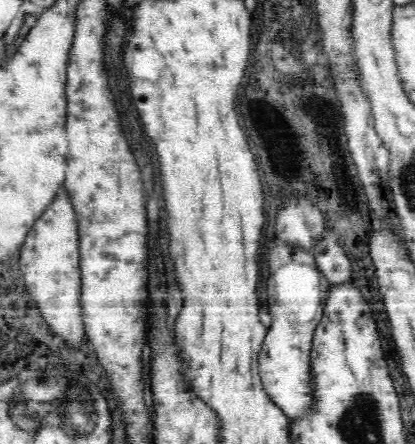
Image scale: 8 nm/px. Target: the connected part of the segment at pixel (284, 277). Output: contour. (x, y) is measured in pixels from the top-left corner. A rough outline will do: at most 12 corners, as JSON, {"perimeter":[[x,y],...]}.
{"perimeter":[[275,238],[272,323],[259,353],[270,401],[313,406],[310,348],[329,281],[310,250]]}

